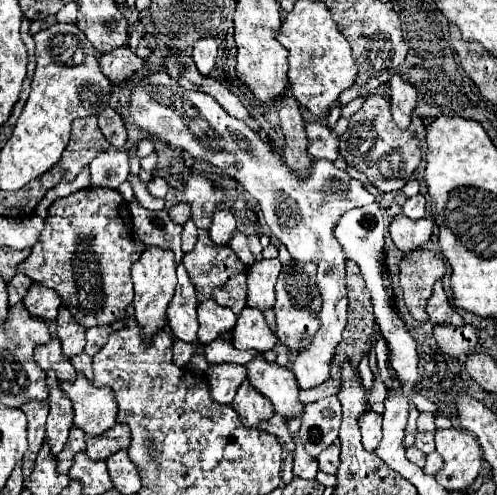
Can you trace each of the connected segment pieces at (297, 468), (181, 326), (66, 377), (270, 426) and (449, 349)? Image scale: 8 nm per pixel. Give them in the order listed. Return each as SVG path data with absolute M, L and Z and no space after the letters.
M299 434L293 437L296 448L294 451L294 476L300 478L314 478L318 472L318 462L316 458L310 458L310 454L306 454L306 450L302 448Z
M178 264L178 286L168 306L168 324L174 334L184 342L198 342L198 320L196 320L196 288L188 278L188 272Z
M54 338L48 344L42 344L34 350L34 360L36 364L46 372L46 370L54 370L56 378L60 382L74 382L76 380L76 370L70 364L70 360L62 354L60 350L60 340Z
M272 416L268 422L262 422L260 426L258 426L258 430L264 430L264 432L270 432L270 434L274 434L274 436L278 436L278 438L282 438L284 440L284 444L288 446L288 450L292 452L292 436L290 436L290 432L288 432L288 428L286 428L286 420L282 418L282 416Z
M450 324L434 326L434 338L436 338L438 346L448 356L452 356L452 358L456 358L460 362L468 356L468 352L478 342L478 334L470 324L464 324L462 328L456 328L456 326L450 326Z

